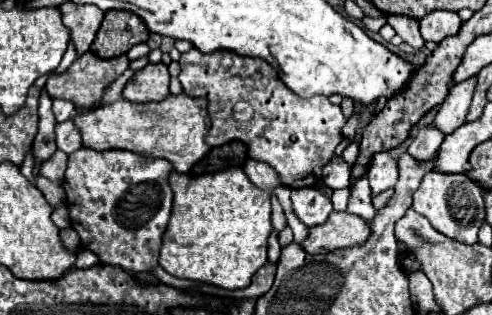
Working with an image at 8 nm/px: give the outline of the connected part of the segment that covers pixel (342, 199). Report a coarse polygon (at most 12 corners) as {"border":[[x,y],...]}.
{"border":[[349,188],[334,190],[331,196],[333,209],[345,211]]}

